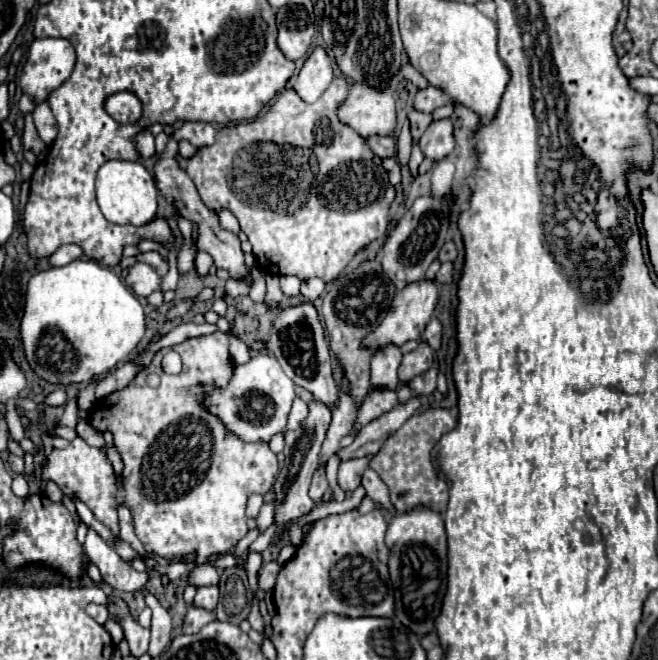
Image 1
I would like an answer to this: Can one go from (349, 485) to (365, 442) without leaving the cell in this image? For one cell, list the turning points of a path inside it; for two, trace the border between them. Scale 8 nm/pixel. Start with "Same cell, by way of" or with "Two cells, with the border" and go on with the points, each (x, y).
Two cells, with the border (341, 462), (348, 461), (350, 459), (364, 458), (370, 455), (374, 455)

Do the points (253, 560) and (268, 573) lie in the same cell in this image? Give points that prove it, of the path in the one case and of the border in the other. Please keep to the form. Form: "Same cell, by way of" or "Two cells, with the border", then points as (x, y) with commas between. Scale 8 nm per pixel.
Two cells, with the border (257, 590), (258, 573), (261, 569), (262, 564)

